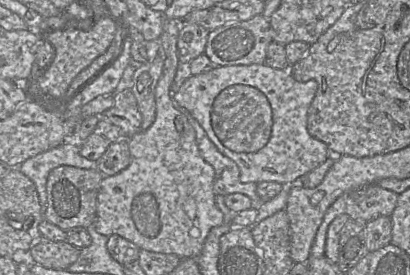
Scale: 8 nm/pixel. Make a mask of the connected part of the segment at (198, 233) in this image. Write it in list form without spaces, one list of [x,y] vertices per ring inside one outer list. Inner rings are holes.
[[[164,16],[163,32],[159,39],[164,51],[164,66],[155,90],[155,121],[148,129],[140,130],[128,138],[130,164],[119,173],[104,176],[101,180],[93,225],[98,233],[105,236],[117,234],[133,242],[140,249],[174,254],[183,259],[197,258],[209,231],[222,225],[225,217],[215,201],[214,168],[201,156],[194,128],[187,117],[175,107],[171,98],[171,86],[180,63],[177,48],[180,21]]]

